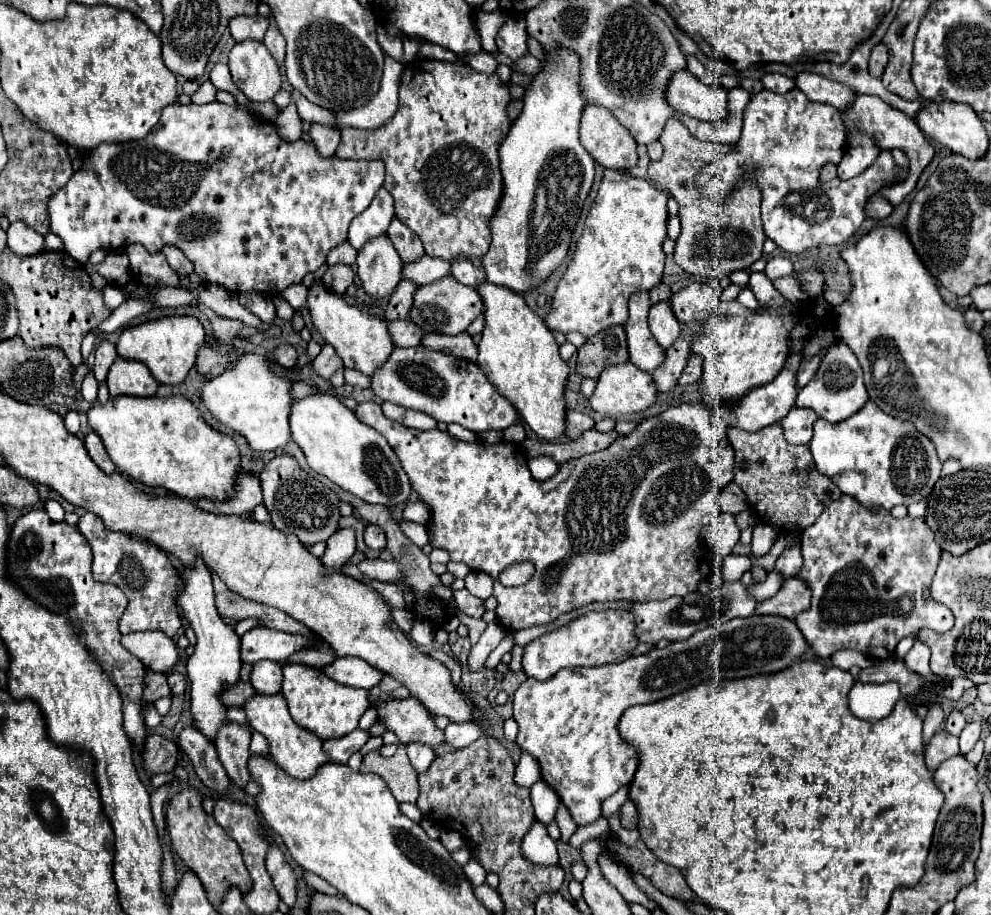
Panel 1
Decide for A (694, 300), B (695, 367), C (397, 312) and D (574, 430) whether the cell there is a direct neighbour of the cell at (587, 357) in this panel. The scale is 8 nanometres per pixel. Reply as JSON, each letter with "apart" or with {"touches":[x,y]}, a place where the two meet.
{"A":"apart","B":"apart","C":"apart","D":"apart"}

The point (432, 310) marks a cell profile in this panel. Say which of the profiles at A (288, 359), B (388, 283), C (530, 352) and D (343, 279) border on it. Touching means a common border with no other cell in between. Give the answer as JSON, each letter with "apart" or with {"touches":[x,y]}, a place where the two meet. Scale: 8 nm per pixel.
{"A":"apart","B":"apart","C":{"touches":[480,299]},"D":"apart"}

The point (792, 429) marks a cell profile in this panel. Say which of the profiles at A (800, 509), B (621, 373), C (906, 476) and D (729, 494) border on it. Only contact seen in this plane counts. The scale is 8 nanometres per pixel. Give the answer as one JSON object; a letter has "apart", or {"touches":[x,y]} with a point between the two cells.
{"A":{"touches":[787,440]},"B":"apart","C":{"touches":[812,430]},"D":"apart"}

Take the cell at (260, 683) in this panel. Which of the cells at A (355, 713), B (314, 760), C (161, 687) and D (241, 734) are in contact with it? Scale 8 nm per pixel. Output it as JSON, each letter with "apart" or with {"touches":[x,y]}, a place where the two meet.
{"A":{"touches":[281,679]},"B":{"touches":[267,693]},"C":"apart","D":"apart"}

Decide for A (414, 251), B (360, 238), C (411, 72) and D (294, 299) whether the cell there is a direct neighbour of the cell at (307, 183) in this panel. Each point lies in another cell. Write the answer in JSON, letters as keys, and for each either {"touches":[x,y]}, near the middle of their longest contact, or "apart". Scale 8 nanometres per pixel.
{"A":"apart","B":{"touches":[361,212]},"C":{"touches":[367,158]},"D":{"touches":[288,286]}}

